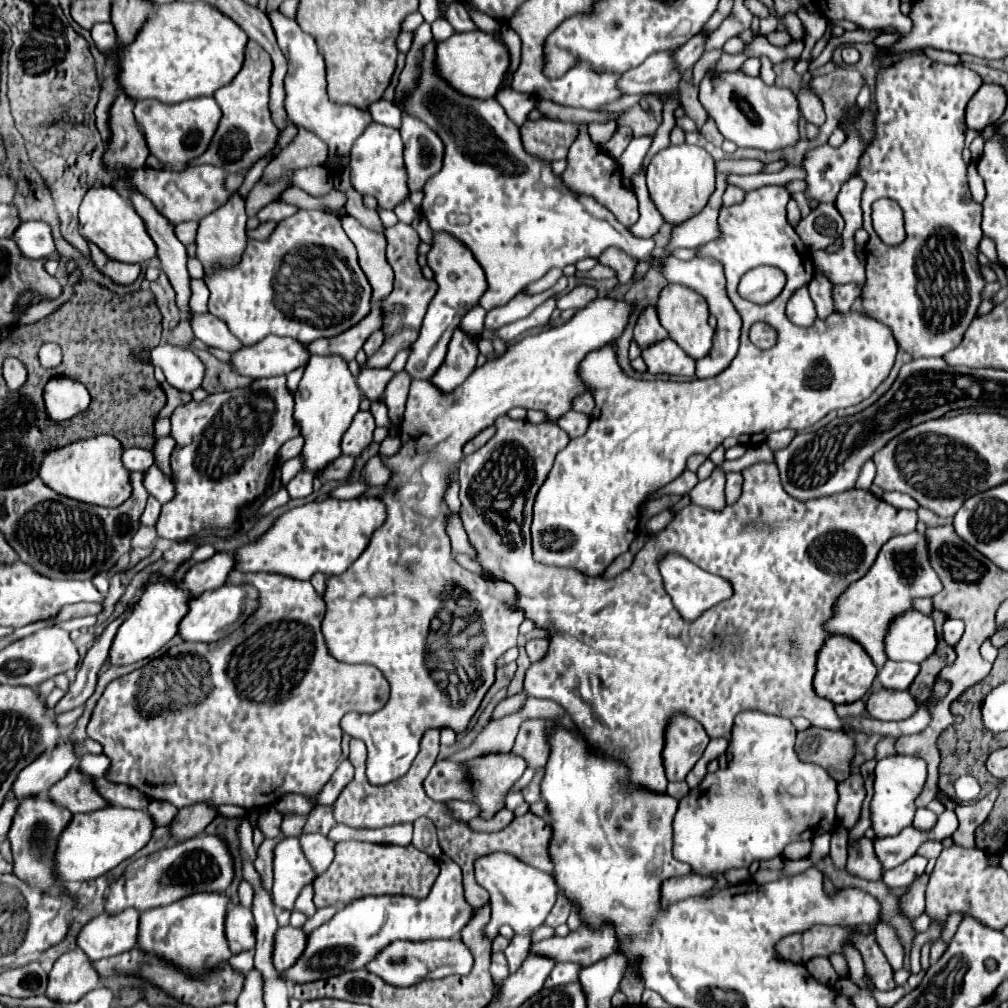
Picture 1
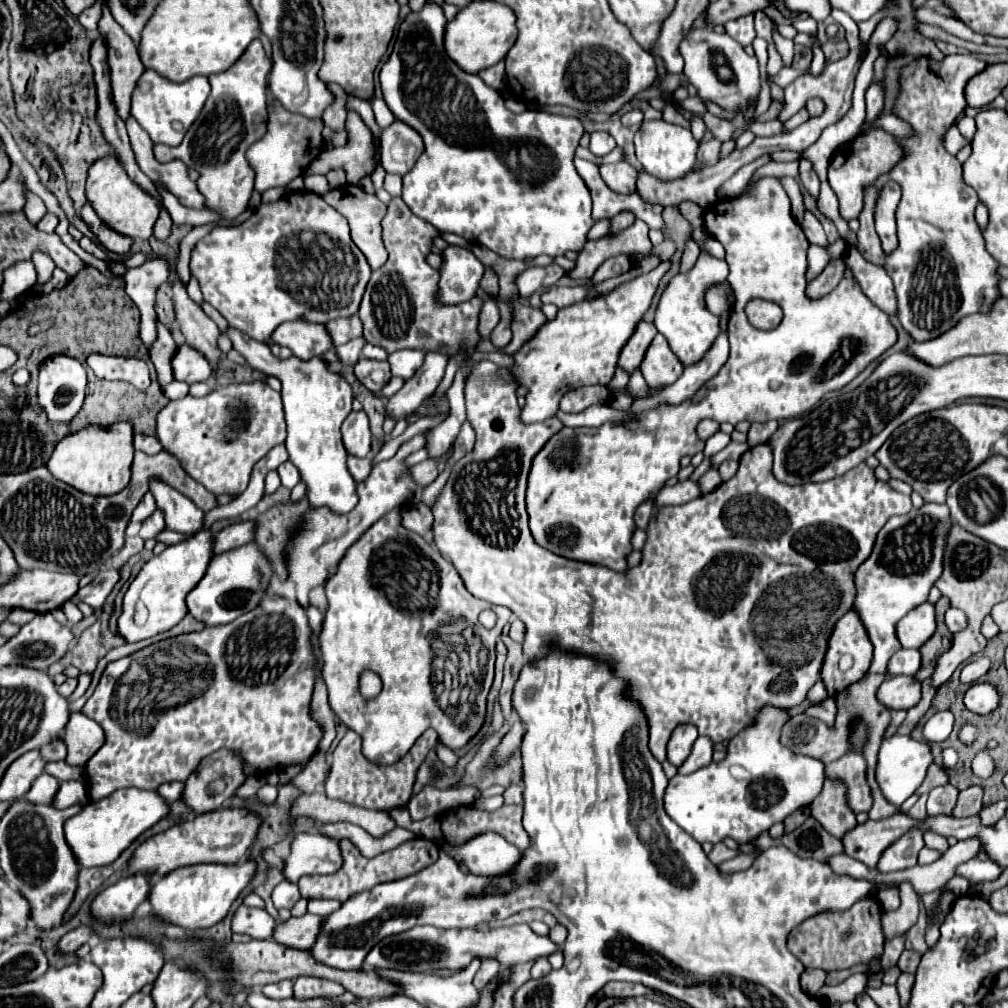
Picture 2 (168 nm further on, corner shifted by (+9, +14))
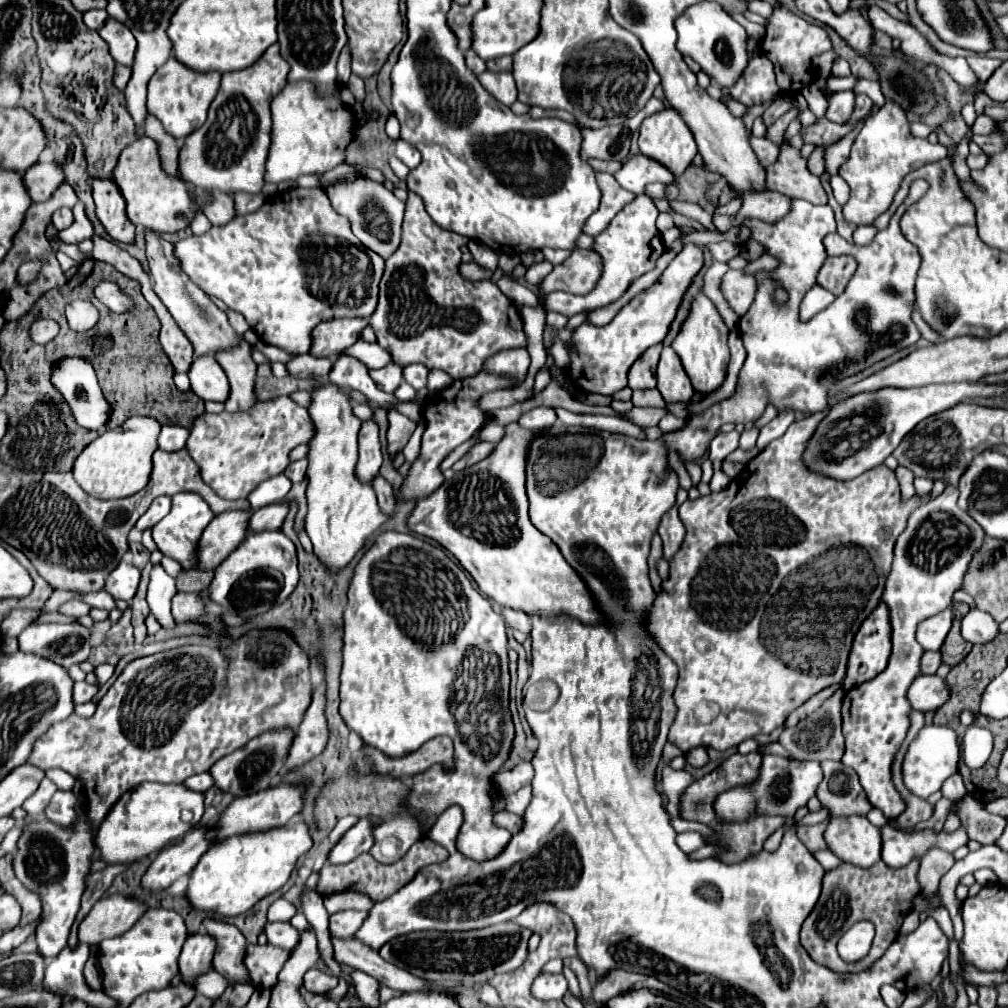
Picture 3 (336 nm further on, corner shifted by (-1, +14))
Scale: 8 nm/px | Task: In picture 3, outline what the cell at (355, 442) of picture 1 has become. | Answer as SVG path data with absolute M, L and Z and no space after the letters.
M374 420L362 422L362 428L358 432L358 448L360 448L360 458L356 464L356 478L364 484L370 484L374 476L378 476L378 470L384 460L378 438L378 426L374 424Z

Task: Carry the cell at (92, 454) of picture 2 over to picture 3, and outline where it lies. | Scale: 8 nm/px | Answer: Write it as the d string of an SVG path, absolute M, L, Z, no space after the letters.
M132 416L120 428L106 430L100 438L88 444L82 454L76 458L74 464L74 478L76 482L94 498L112 500L112 498L126 498L140 492L152 472L152 454L158 448L158 434L160 422L150 416Z

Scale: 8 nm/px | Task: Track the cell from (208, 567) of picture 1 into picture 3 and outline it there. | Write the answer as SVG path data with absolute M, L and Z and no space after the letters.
M276 502L276 504L270 504L270 506L264 506L264 508L258 508L252 518L250 518L250 530L278 530L282 528L282 522L288 514L288 502Z

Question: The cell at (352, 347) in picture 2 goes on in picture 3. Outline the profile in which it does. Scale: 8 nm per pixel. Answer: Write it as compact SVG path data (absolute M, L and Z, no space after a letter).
M344 354L338 356L328 378L330 378L330 384L340 386L344 390L358 390L376 406L382 406L386 410L398 410L406 414L410 420L414 420L416 424L422 420L422 412L416 402L400 402L396 396L388 396L386 392L378 390L368 374L368 368L356 358L350 358Z

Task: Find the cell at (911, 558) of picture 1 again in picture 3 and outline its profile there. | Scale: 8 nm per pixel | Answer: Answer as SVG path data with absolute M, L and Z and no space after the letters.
M946 486L940 496L918 506L918 510L914 510L910 514L908 528L896 540L894 564L892 564L892 572L888 576L886 590L882 596L882 600L890 608L890 618L892 618L892 656L890 656L890 662L888 662L886 670L882 674L878 674L874 680L868 680L868 682L848 690L844 696L842 734L846 738L846 752L842 756L842 764L852 766L856 770L870 804L874 808L880 808L888 820L898 818L906 810L904 798L898 794L898 790L892 784L892 762L894 762L894 756L896 756L902 740L906 738L908 728L910 728L912 706L908 702L906 692L908 692L910 684L914 682L914 678L920 674L920 658L924 654L924 648L914 638L916 626L922 620L926 620L926 618L930 618L930 616L934 616L946 608L952 608L952 604L954 604L952 596L954 596L954 592L958 592L962 588L970 558L974 552L978 552L978 546L982 546L982 542L986 538L986 534L978 526L978 522L974 522L974 518L970 518L964 510L960 510L956 500L958 500L958 488Z

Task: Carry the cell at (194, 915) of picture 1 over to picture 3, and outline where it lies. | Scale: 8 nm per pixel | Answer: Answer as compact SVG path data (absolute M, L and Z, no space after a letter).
M296 818L292 824L274 830L224 838L200 858L192 872L186 894L192 906L198 910L212 910L222 916L238 916L250 910L264 896L280 890L288 882L298 858L310 848L310 826L302 818Z

